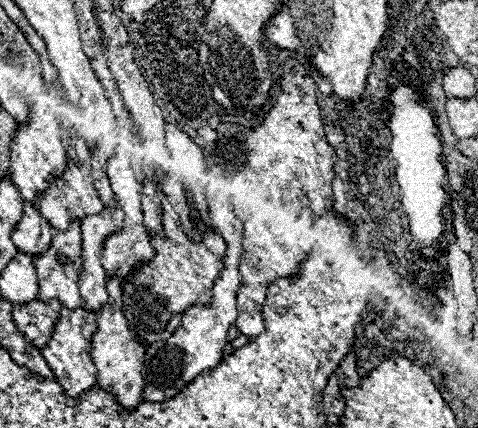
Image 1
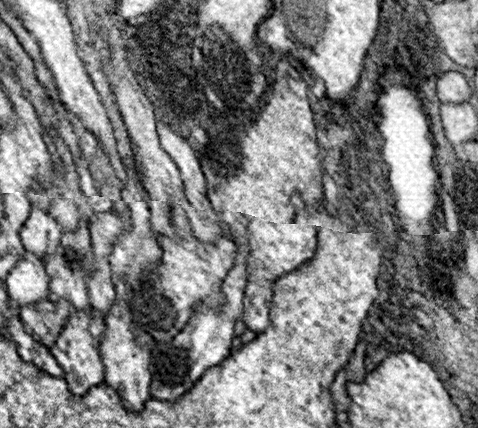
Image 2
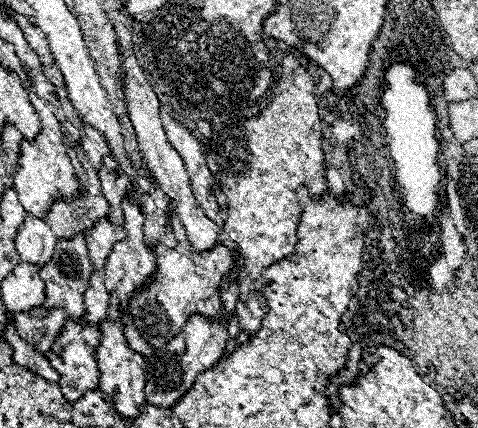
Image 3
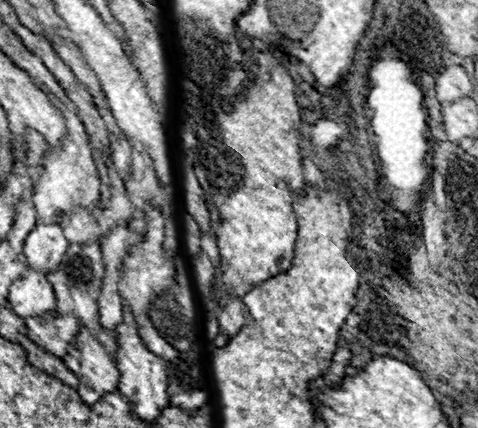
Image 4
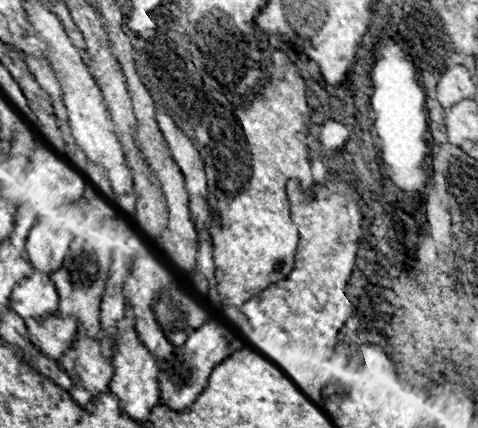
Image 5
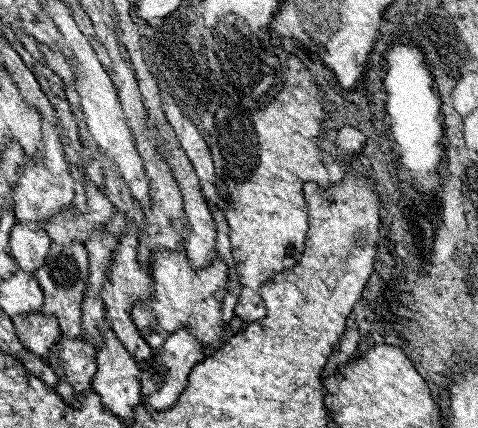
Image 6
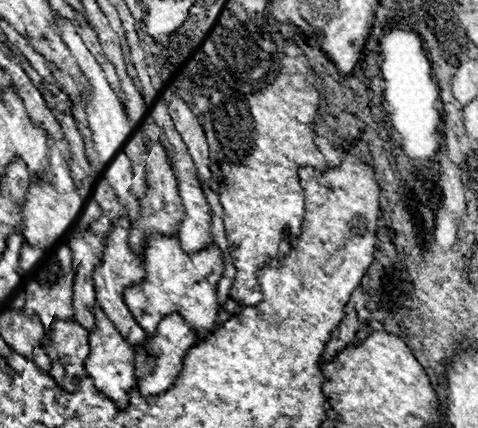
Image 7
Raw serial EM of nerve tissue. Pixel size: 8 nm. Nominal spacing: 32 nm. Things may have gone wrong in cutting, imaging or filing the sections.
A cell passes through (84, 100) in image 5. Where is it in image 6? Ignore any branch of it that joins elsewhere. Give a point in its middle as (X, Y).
(104, 118)

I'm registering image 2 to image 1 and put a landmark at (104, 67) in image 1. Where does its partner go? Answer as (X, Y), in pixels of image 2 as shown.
(97, 71)

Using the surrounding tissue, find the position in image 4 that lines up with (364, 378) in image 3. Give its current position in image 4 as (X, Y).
(353, 382)

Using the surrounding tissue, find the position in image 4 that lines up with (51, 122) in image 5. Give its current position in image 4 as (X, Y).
(94, 111)

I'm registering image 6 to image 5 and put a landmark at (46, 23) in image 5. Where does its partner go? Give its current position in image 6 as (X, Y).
(55, 10)

